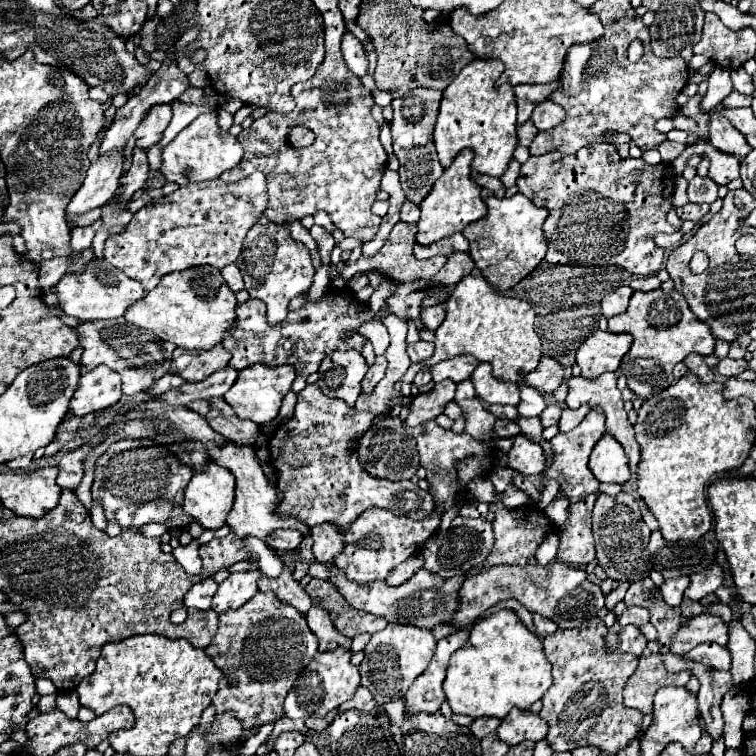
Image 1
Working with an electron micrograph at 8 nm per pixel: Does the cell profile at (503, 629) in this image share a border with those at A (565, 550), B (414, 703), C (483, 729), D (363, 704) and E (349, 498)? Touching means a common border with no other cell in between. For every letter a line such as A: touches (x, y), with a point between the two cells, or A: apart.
A: apart
B: touches (448, 663)
C: touches (489, 716)
D: apart
E: apart

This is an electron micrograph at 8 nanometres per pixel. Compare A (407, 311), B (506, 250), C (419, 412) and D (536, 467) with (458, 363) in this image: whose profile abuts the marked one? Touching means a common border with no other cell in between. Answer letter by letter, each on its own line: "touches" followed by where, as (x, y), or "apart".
A: apart
B: apart
C: touches (448, 380)
D: apart

